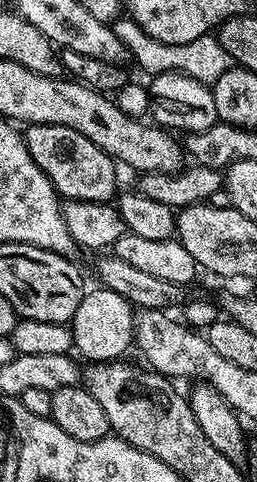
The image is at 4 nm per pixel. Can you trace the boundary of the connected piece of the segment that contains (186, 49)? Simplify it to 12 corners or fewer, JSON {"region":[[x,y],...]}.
{"region":[[128,16],[111,26],[149,76],[175,71],[212,86],[233,66],[220,39],[167,44]]}

